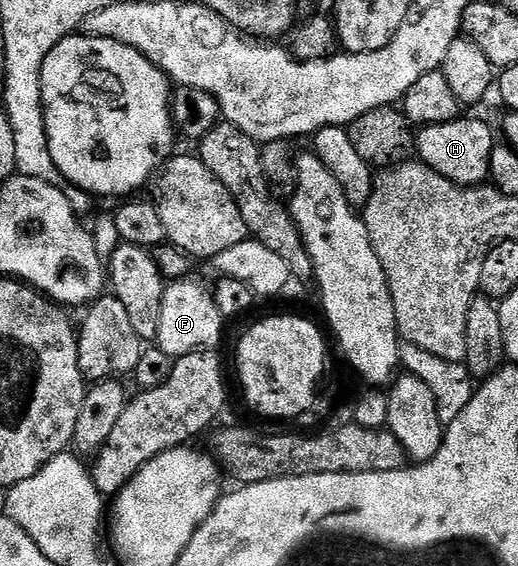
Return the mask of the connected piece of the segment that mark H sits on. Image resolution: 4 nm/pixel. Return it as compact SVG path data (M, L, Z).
M460 117L448 123L438 123L422 128L417 135L417 155L441 177L459 187L480 186L489 176L489 157L497 139L487 123L479 119Z

